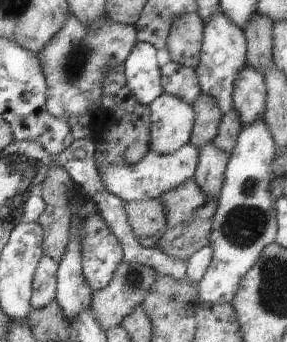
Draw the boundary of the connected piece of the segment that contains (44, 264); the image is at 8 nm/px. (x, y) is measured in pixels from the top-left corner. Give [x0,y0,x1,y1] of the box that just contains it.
[31,255,58,310]

